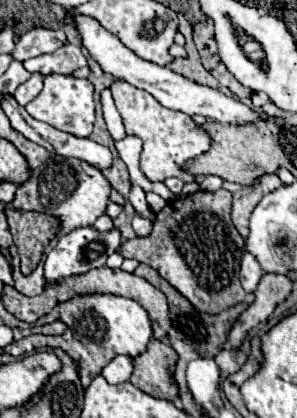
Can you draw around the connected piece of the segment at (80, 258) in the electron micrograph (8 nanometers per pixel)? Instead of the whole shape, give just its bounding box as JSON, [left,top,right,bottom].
[44,227,120,285]

